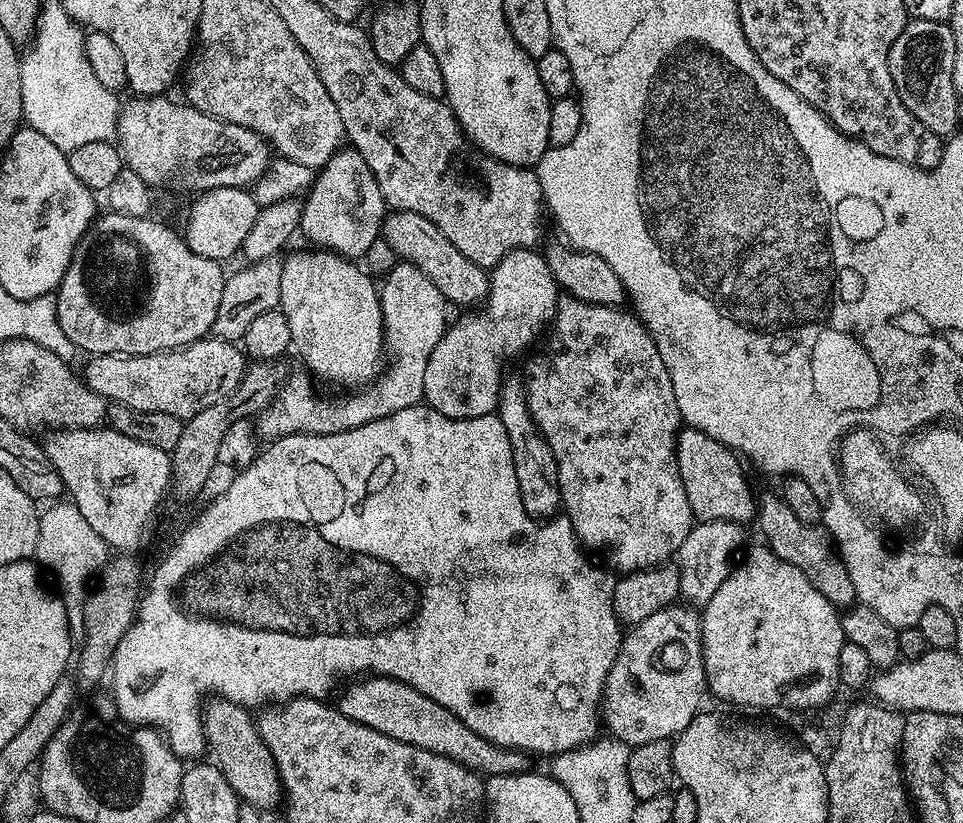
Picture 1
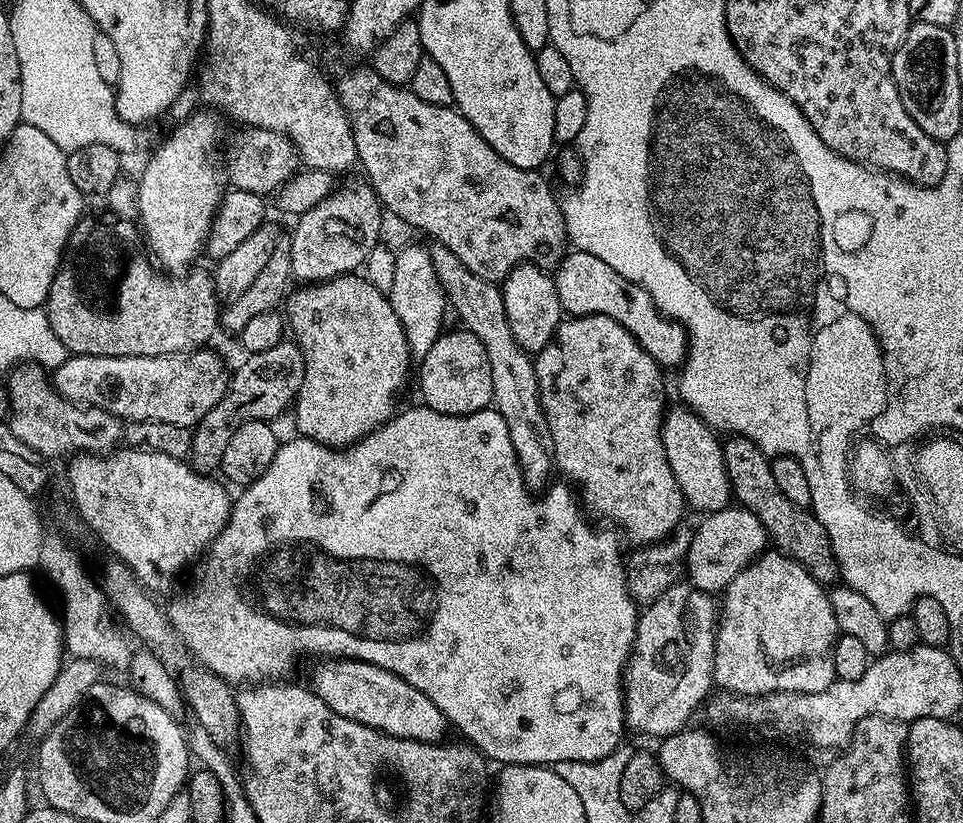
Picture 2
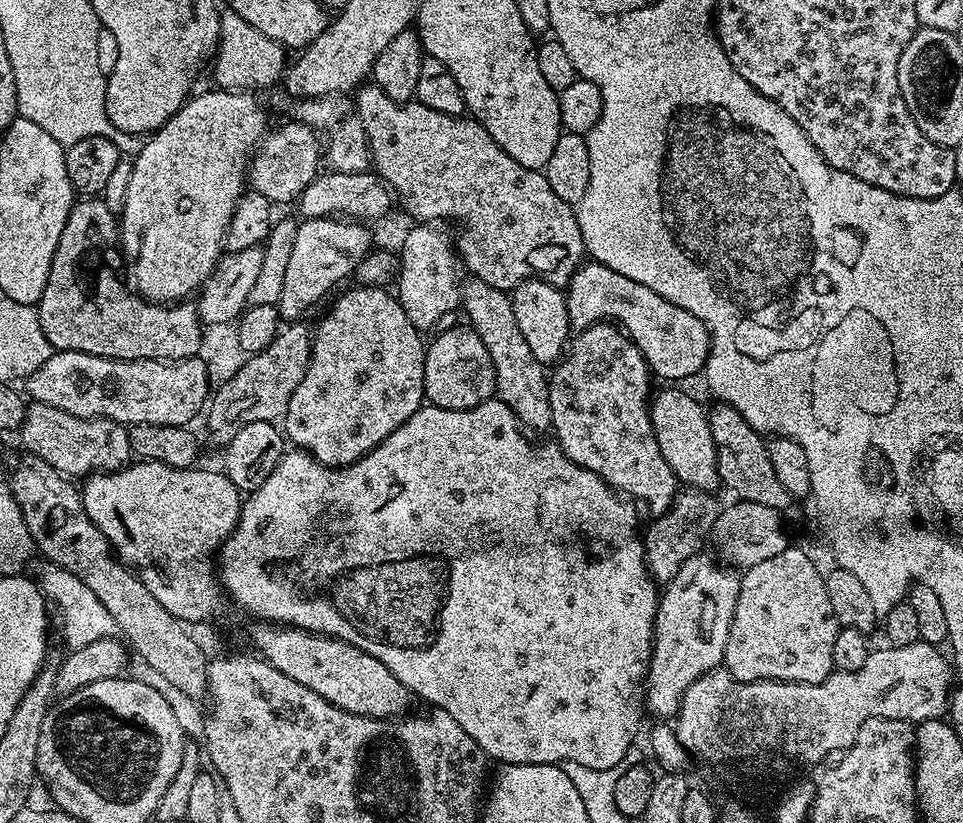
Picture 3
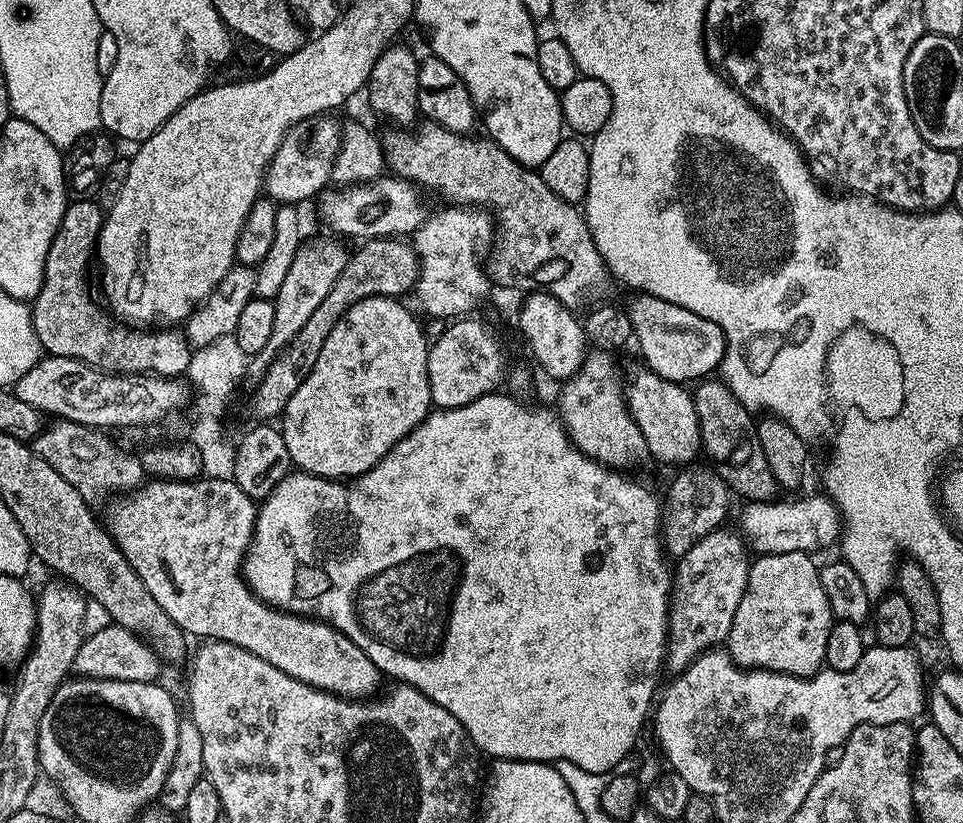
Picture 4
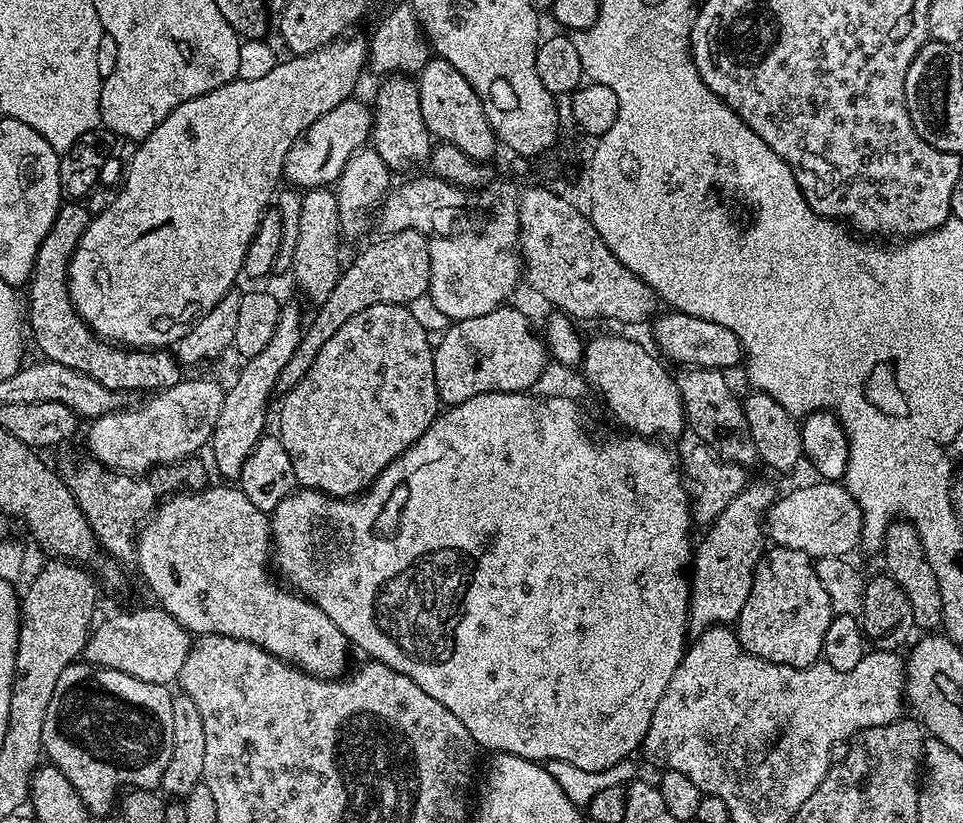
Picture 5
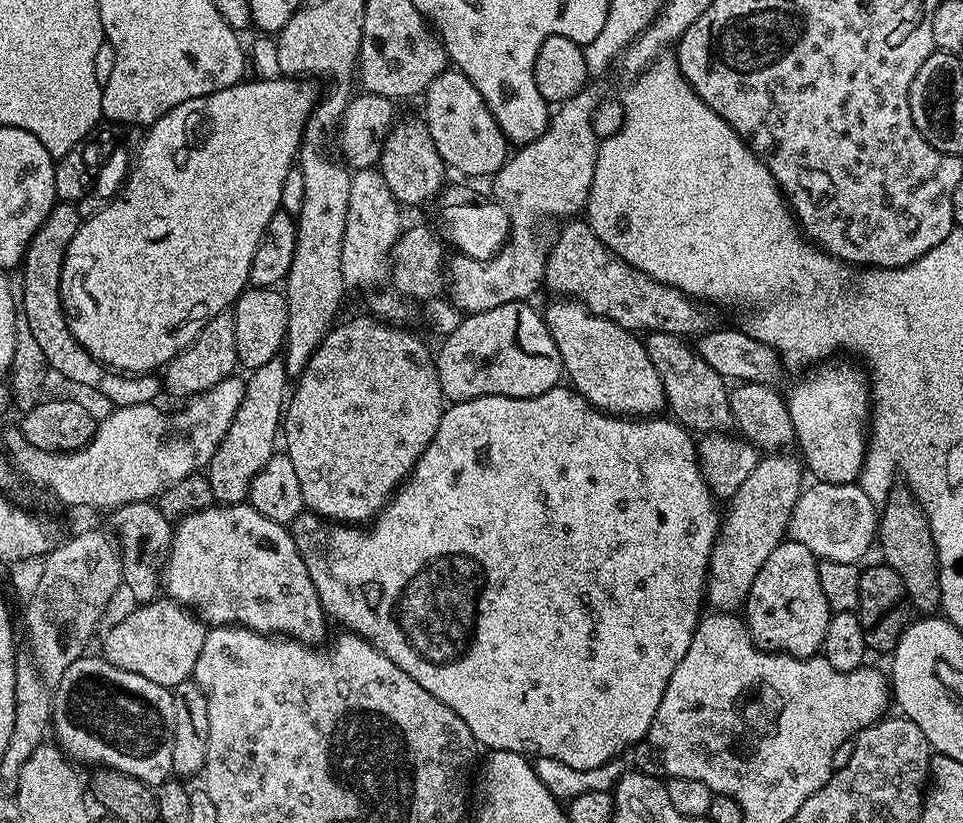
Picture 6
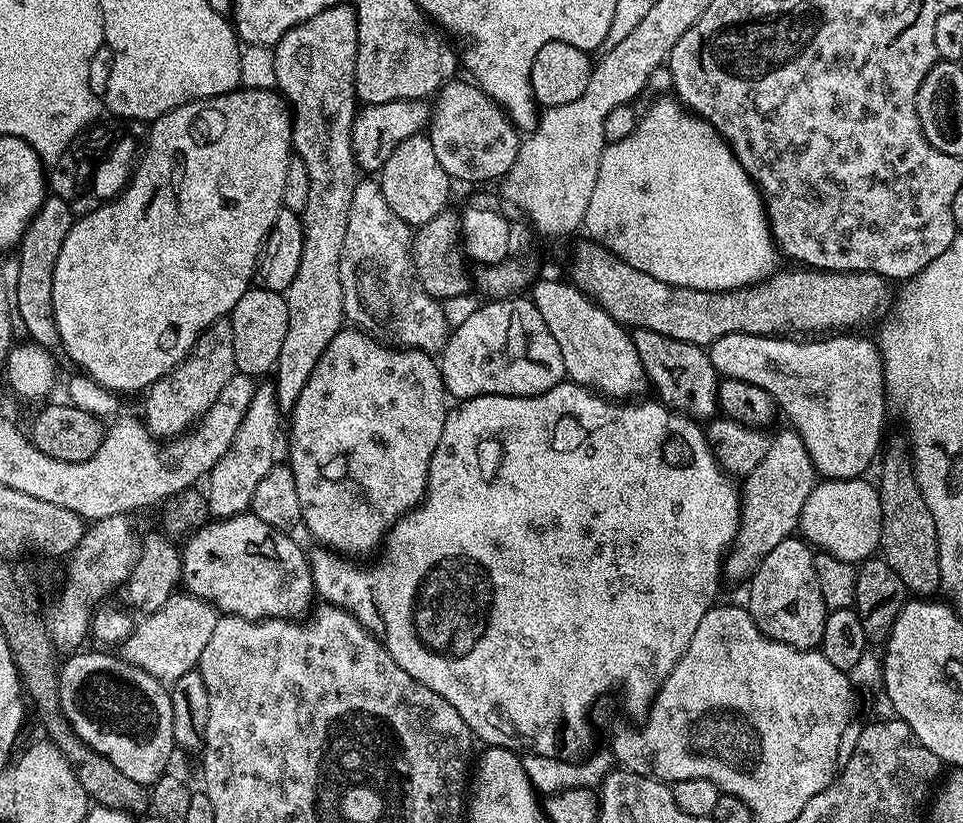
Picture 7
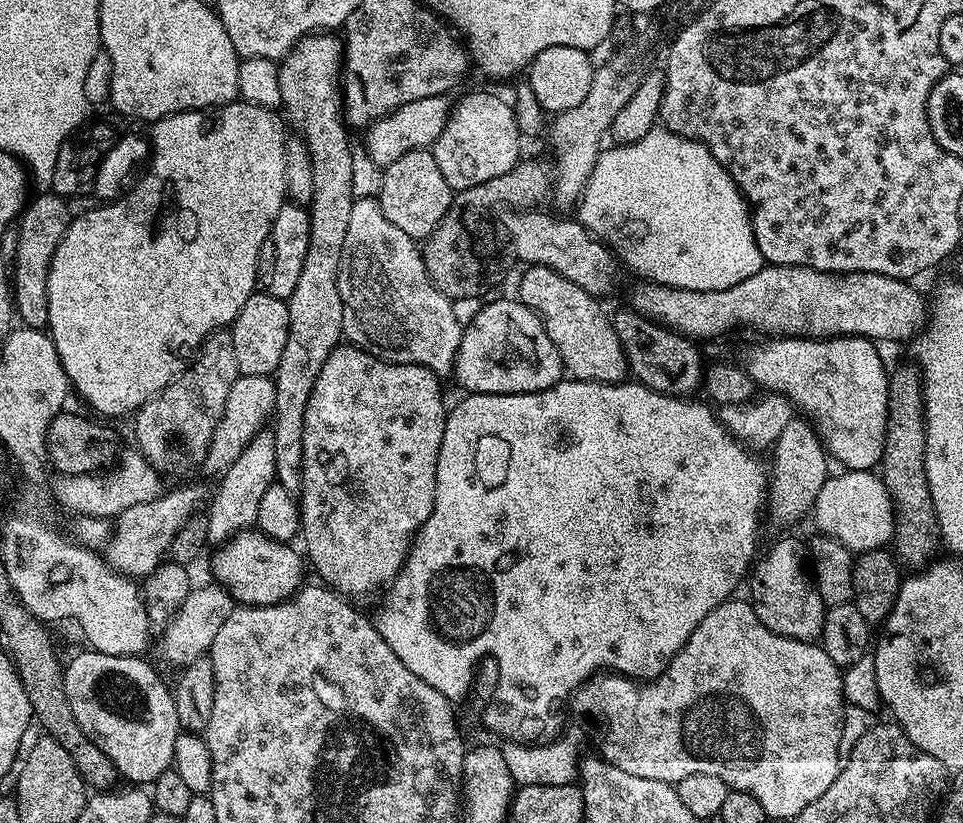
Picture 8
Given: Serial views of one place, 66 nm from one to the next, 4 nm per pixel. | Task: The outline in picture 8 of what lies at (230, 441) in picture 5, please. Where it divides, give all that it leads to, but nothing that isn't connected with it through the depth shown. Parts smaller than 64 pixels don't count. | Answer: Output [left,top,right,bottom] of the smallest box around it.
[206,430,276,546]

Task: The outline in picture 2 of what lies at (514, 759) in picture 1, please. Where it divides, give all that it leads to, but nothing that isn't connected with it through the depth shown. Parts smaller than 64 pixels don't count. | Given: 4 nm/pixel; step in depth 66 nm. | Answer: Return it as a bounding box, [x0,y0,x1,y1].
[310,658,450,744]

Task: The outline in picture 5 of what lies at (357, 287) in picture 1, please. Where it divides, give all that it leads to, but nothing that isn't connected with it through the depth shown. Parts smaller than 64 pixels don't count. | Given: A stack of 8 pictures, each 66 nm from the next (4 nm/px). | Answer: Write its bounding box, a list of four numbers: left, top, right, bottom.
[278,304,442,498]

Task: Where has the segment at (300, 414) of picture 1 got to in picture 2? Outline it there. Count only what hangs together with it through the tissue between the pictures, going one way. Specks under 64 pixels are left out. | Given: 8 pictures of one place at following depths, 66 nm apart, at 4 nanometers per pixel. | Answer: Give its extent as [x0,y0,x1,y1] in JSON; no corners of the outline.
[386,244,446,358]

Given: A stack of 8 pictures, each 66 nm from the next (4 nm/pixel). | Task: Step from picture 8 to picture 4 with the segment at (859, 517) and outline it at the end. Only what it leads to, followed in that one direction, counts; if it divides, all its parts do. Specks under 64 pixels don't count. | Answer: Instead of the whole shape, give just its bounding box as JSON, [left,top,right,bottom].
[738,495,841,556]

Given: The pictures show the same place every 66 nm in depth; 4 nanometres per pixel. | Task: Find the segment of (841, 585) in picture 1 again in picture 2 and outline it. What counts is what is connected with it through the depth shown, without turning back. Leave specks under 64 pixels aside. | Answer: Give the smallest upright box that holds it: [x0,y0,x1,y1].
[723,434,840,585]

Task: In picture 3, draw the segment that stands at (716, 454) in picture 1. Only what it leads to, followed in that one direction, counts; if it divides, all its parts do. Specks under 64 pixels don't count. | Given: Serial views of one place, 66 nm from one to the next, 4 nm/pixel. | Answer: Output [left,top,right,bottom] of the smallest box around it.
[648,386,720,493]

